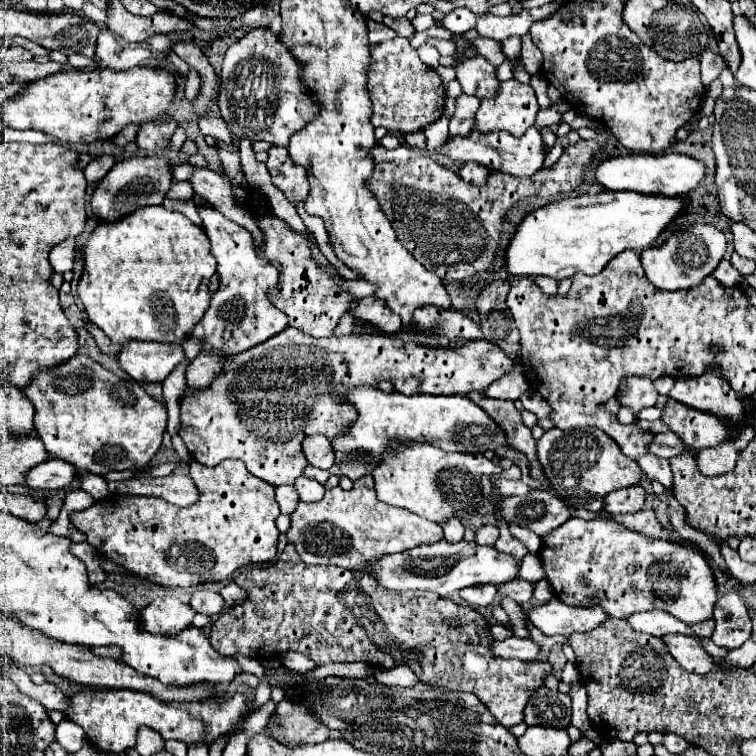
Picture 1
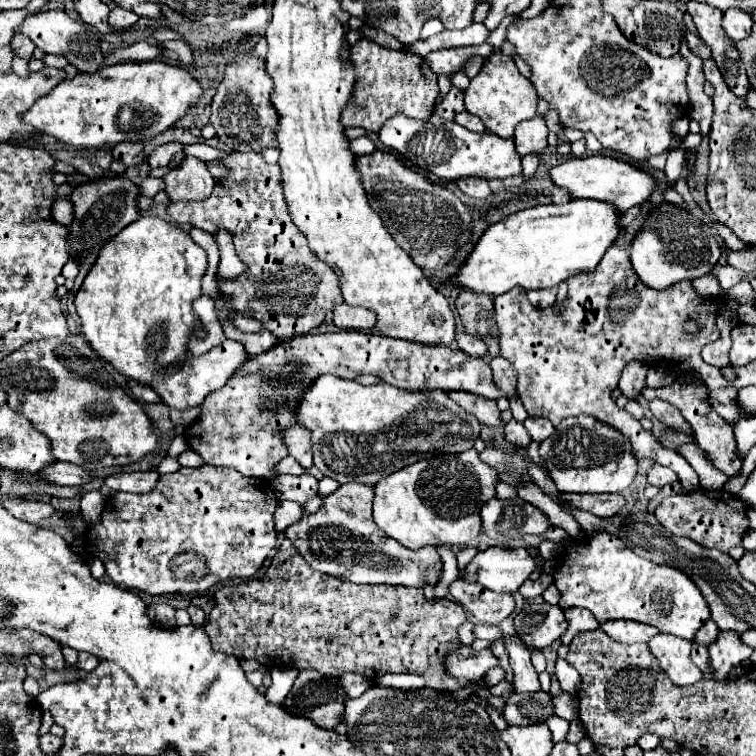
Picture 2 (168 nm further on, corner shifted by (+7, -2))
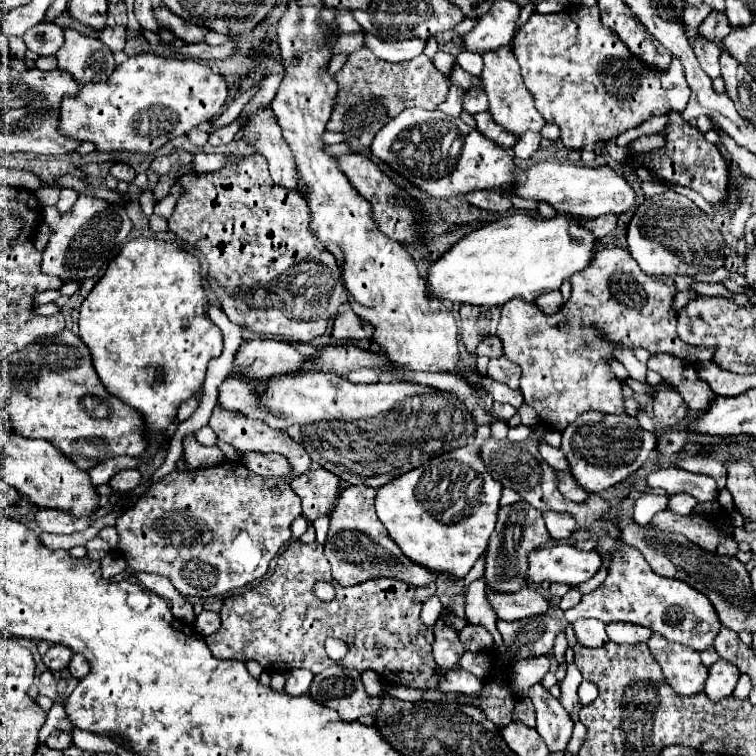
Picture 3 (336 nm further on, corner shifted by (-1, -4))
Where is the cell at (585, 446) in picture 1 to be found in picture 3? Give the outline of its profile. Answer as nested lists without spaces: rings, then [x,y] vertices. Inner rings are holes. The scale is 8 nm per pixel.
[[[587,411],[569,423],[569,427],[563,431],[561,451],[565,453],[571,465],[571,473],[579,485],[587,491],[601,491],[617,485],[633,471],[637,471],[649,459],[655,447],[655,433],[645,431],[635,417],[627,413],[607,415],[599,411]]]

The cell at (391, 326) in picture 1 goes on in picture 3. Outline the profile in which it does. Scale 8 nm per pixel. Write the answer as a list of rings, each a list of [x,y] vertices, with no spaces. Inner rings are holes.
[[[341,311],[335,317],[335,325],[333,325],[333,333],[331,337],[339,343],[357,343],[363,339],[371,339],[373,329],[369,327],[369,323],[363,323],[357,315],[353,315],[353,311]]]

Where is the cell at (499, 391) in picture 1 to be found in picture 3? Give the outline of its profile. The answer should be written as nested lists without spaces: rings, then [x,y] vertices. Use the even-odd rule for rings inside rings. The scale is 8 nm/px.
[[[505,355],[491,359],[487,375],[499,383],[509,385],[511,389],[519,389],[519,377],[521,377],[521,367],[513,361],[509,361]]]

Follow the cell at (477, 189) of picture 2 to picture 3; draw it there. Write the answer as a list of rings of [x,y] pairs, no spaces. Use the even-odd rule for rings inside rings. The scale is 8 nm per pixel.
[[[471,191],[465,195],[465,199],[479,207],[479,209],[487,209],[487,211],[497,211],[497,213],[505,213],[511,209],[511,201],[497,193],[497,191]]]

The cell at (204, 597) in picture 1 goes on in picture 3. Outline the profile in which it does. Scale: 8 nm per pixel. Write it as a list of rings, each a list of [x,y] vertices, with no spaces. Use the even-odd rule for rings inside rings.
[[[203,611],[203,613],[197,617],[197,621],[195,621],[195,629],[197,629],[203,637],[213,635],[213,633],[219,629],[219,625],[221,625],[221,619],[219,619],[219,615],[213,613],[213,611]]]

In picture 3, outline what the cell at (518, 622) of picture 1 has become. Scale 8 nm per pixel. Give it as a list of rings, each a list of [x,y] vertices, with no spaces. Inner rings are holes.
[[[541,683],[529,689],[529,699],[533,701],[537,711],[535,729],[541,739],[545,739],[549,751],[565,751],[573,733],[573,721],[565,707],[557,699],[553,699]]]

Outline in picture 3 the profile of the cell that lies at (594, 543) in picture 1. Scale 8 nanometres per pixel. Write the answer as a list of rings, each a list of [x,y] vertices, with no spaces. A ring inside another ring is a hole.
[[[621,545],[613,551],[613,563],[609,567],[605,583],[593,593],[583,595],[577,607],[565,611],[565,619],[569,623],[589,617],[599,619],[603,623],[635,623],[655,633],[661,633],[669,641],[691,647],[699,653],[713,645],[713,639],[721,629],[719,619],[715,619],[715,609],[705,595],[699,595],[699,591],[695,591],[683,581],[667,579],[653,573],[643,555],[629,545]]]

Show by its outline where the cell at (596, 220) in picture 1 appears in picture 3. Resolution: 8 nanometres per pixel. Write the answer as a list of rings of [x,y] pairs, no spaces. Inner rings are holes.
[[[515,213],[471,231],[429,265],[427,293],[431,299],[459,305],[501,307],[513,297],[531,303],[539,295],[559,289],[565,279],[583,271],[593,259],[595,237],[577,221],[569,215],[537,221],[529,213]]]

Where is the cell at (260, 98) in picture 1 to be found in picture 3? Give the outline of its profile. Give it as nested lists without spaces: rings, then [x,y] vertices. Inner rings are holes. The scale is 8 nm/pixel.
[[[269,107],[257,111],[257,115],[249,117],[243,131],[245,141],[269,161],[273,181],[287,189],[299,191],[299,179],[295,179],[295,157],[291,155],[291,149],[281,137],[273,111]]]

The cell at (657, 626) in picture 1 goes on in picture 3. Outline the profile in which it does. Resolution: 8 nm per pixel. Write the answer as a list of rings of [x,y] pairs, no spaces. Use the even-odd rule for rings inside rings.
[[[609,623],[605,629],[607,629],[609,639],[619,645],[643,643],[651,637],[651,631],[647,627],[639,627],[633,623]]]

